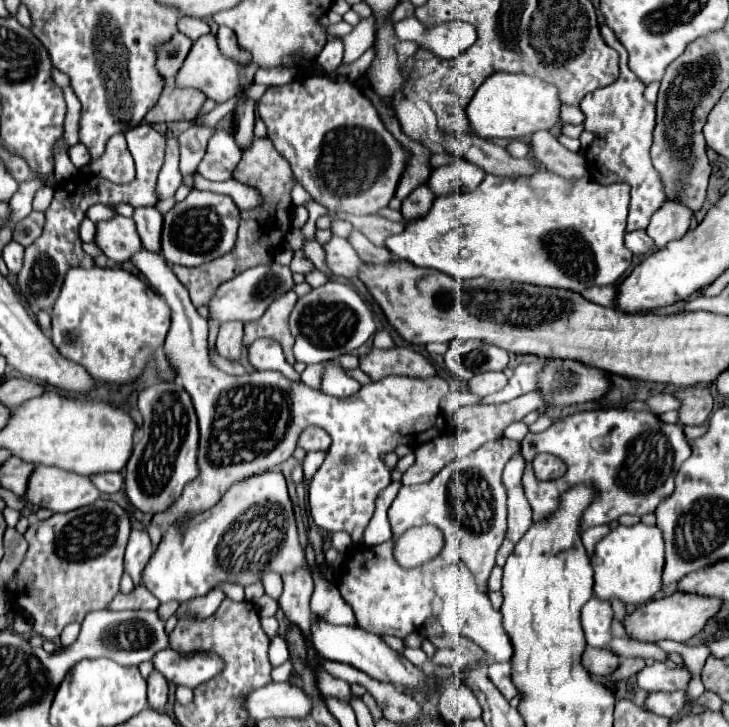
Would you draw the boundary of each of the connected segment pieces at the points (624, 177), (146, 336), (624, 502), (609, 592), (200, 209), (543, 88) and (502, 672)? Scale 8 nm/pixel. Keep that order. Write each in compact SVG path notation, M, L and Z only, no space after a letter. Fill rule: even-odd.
M602 24L602 36L608 46L612 46L620 54L620 76L610 86L598 88L586 94L580 102L580 110L584 114L584 130L594 134L594 142L588 146L584 156L594 160L594 168L598 168L598 176L592 176L598 184L616 184L624 182L632 186L632 202L628 212L626 232L642 230L650 224L652 214L664 204L666 196L662 192L662 182L658 172L650 162L650 146L652 146L652 130L654 130L654 104L646 102L642 92L642 82L628 68L628 52L618 42L616 34Z
M70 268L52 308L52 342L58 352L84 366L92 378L102 382L134 382L150 362L150 356L154 356L154 352L164 344L168 328L170 308L166 308L166 302L142 278L122 268Z
M600 408L572 414L564 420L556 420L542 434L528 432L520 446L526 458L522 486L532 506L534 522L542 522L552 516L568 488L578 484L594 488L594 500L582 514L580 530L608 524L618 520L622 514L652 514L658 504L674 494L674 478L678 468L692 454L680 424L662 424L658 430L658 418L654 414L626 408ZM540 452L560 456L568 464L568 472L562 478L548 482L534 478L532 458Z
M642 522L634 526L616 526L604 536L594 554L590 556L594 568L594 594L598 600L620 600L622 604L640 606L650 602L662 586L664 568L664 540L658 526L646 526Z
M192 190L186 200L178 202L172 210L164 214L162 248L160 248L162 256L166 258L166 262L178 264L178 266L200 266L200 264L212 262L214 258L220 258L232 252L236 242L238 220L240 220L240 210L228 196Z
M494 72L480 84L466 114L470 128L480 138L522 138L536 130L550 130L558 122L558 108L558 92L552 84L526 74Z
M494 662L494 664L490 664L488 666L488 678L494 682L494 686L502 692L502 696L506 700L512 700L518 694L514 684L510 684L510 664L508 662L504 662L504 664Z

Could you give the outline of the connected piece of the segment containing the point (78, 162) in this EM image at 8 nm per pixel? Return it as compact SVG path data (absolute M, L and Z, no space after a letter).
M78 142L76 146L72 146L68 154L70 154L72 164L74 164L78 170L82 170L82 168L90 162L90 154L86 152L86 148L82 148L82 144L80 144L80 142Z

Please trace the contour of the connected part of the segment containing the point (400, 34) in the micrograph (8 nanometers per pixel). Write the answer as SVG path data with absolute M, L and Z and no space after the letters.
M410 16L396 22L394 32L400 42L416 42L444 60L456 58L476 42L476 28L468 22L442 22L436 26L426 26L416 16Z

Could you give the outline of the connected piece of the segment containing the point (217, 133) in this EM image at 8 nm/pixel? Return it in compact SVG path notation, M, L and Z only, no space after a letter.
M216 128L208 142L206 156L198 166L198 172L212 182L230 180L240 158L242 158L242 148L238 146L234 134L228 130Z

